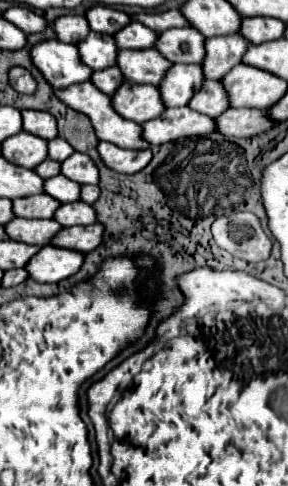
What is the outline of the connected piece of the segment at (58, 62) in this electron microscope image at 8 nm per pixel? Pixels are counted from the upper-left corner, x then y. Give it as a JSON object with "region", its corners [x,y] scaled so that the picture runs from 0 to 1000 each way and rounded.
{"region":[[[156,82],[108,103],[115,132],[149,148],[163,169],[191,185],[240,181],[316,165],[323,140],[281,128],[260,91],[219,91],[205,82]]]}

